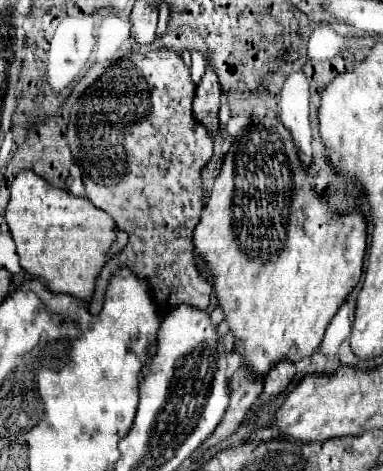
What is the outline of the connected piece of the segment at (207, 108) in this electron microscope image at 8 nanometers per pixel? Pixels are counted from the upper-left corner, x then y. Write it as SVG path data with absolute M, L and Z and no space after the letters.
M207 64L207 70L195 92L193 112L195 112L195 118L201 124L205 124L211 134L215 134L219 128L219 118L217 118L219 100L221 100L221 84L219 84L219 78L217 78L213 66Z

